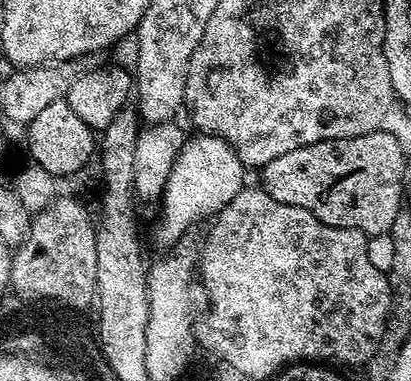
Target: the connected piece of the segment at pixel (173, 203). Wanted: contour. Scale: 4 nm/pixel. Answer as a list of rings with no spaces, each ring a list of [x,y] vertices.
[[[196,133],[193,139],[192,136],[185,138],[176,158],[172,160],[172,169],[167,172],[163,184],[164,212],[160,215],[159,239],[166,245],[179,244],[179,239],[203,211],[215,213],[234,201],[234,197],[245,186],[244,174],[244,162],[222,137]]]

